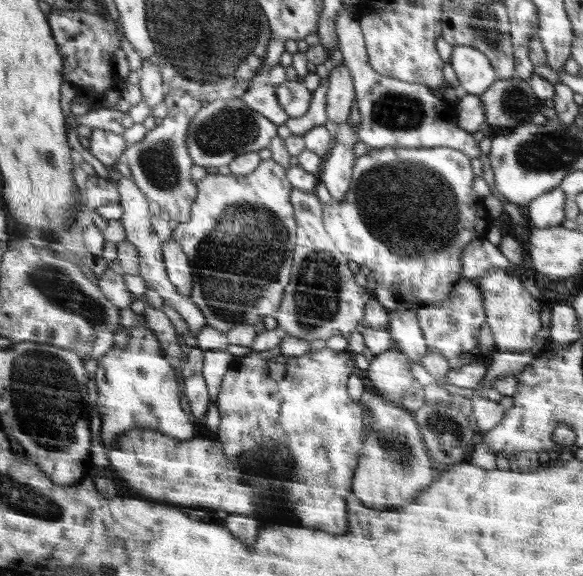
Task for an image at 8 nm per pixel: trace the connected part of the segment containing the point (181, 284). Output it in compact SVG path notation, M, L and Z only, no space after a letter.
M167 240L162 244L162 253L168 279L180 295L189 297L192 293L192 272L182 246L175 240Z

